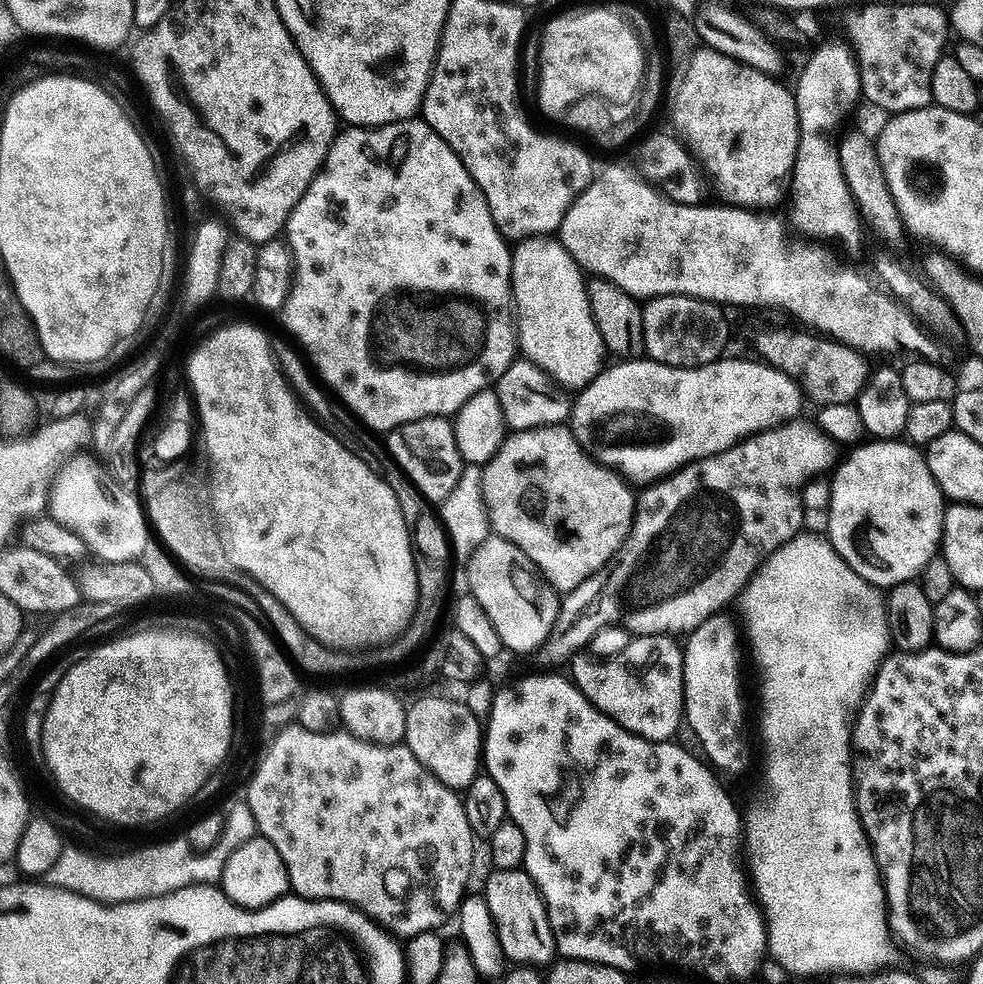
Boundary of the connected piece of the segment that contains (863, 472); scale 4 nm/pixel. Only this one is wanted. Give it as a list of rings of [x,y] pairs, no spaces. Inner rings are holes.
[[[868,442],[861,443],[849,460],[841,459],[835,469],[836,477],[831,477],[832,503],[826,509],[833,537],[845,532],[852,536],[860,532],[868,552],[888,571],[892,584],[912,582],[937,555],[944,534],[944,509],[946,497],[941,492],[934,474],[930,474],[925,453],[911,443]]]

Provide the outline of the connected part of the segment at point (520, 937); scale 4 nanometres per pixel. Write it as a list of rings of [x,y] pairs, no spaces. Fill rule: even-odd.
[[[523,867],[502,870],[497,868],[483,881],[482,899],[492,915],[492,925],[496,927],[498,942],[505,957],[516,966],[548,966],[557,959],[556,935],[548,917],[540,887],[532,881],[532,875]]]

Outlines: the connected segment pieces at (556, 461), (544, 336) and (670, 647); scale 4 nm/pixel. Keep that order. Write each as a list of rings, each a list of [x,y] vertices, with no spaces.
[[[546,424],[541,428],[526,428],[520,431],[513,431],[511,434],[505,435],[504,440],[500,443],[500,448],[497,449],[495,454],[483,465],[482,469],[481,498],[484,500],[485,514],[488,515],[491,531],[495,533],[495,535],[506,538],[514,546],[518,546],[518,550],[522,550],[522,554],[526,554],[528,561],[531,562],[533,568],[535,568],[537,573],[542,577],[543,583],[547,585],[547,587],[549,584],[557,594],[574,590],[574,586],[586,582],[586,578],[590,578],[599,568],[603,568],[611,556],[620,549],[632,525],[634,496],[631,496],[628,492],[630,491],[629,487],[617,473],[606,468],[601,468],[588,453],[580,448],[580,443],[572,437],[571,427],[558,424]]]
[[[529,236],[511,249],[512,291],[511,307],[514,309],[515,337],[526,359],[540,369],[549,380],[564,388],[579,390],[605,367],[606,349],[604,339],[592,313],[592,301],[588,294],[585,273],[576,259],[565,250],[559,239],[548,236]]]
[[[668,634],[629,639],[622,654],[603,661],[604,669],[597,680],[594,669],[585,670],[582,683],[584,696],[627,732],[633,732],[644,740],[671,741],[676,727],[682,724],[686,695],[686,663],[679,646],[672,640],[675,639]]]

